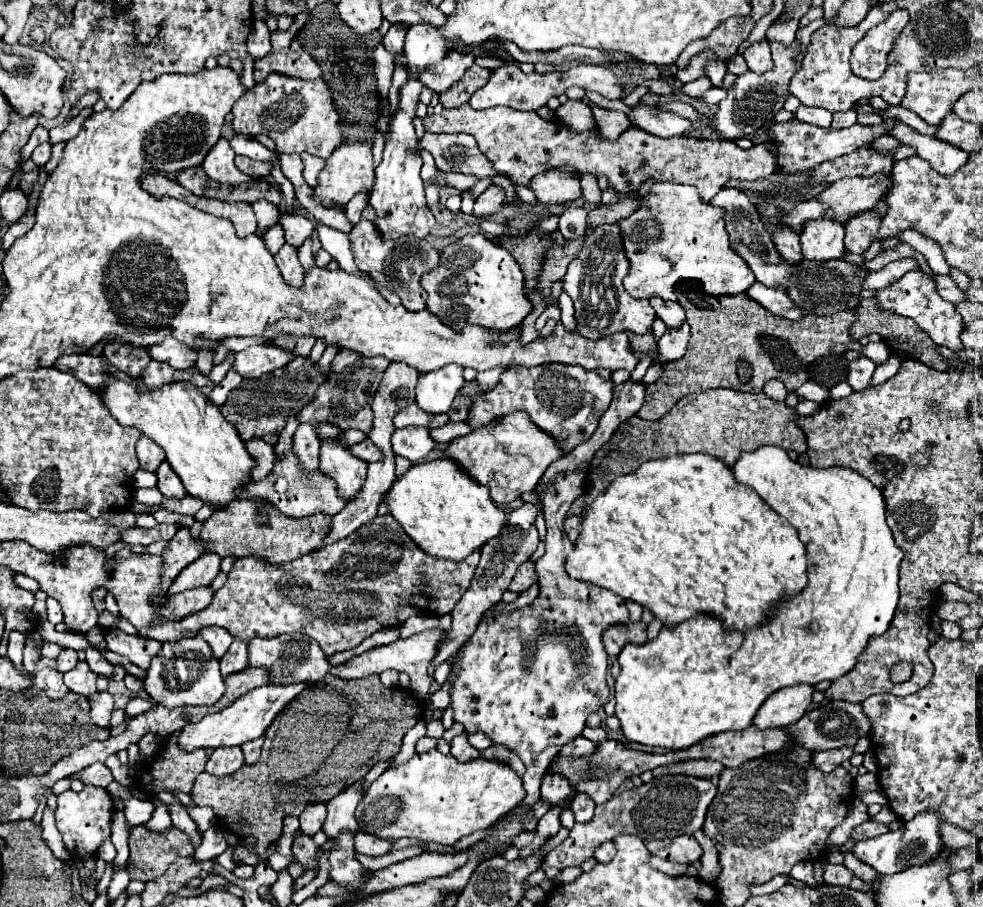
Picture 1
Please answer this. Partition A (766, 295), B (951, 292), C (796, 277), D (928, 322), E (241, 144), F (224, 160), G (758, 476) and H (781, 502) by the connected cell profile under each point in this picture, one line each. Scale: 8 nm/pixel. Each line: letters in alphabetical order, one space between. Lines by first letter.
A
B
C
D
E
F
G H

